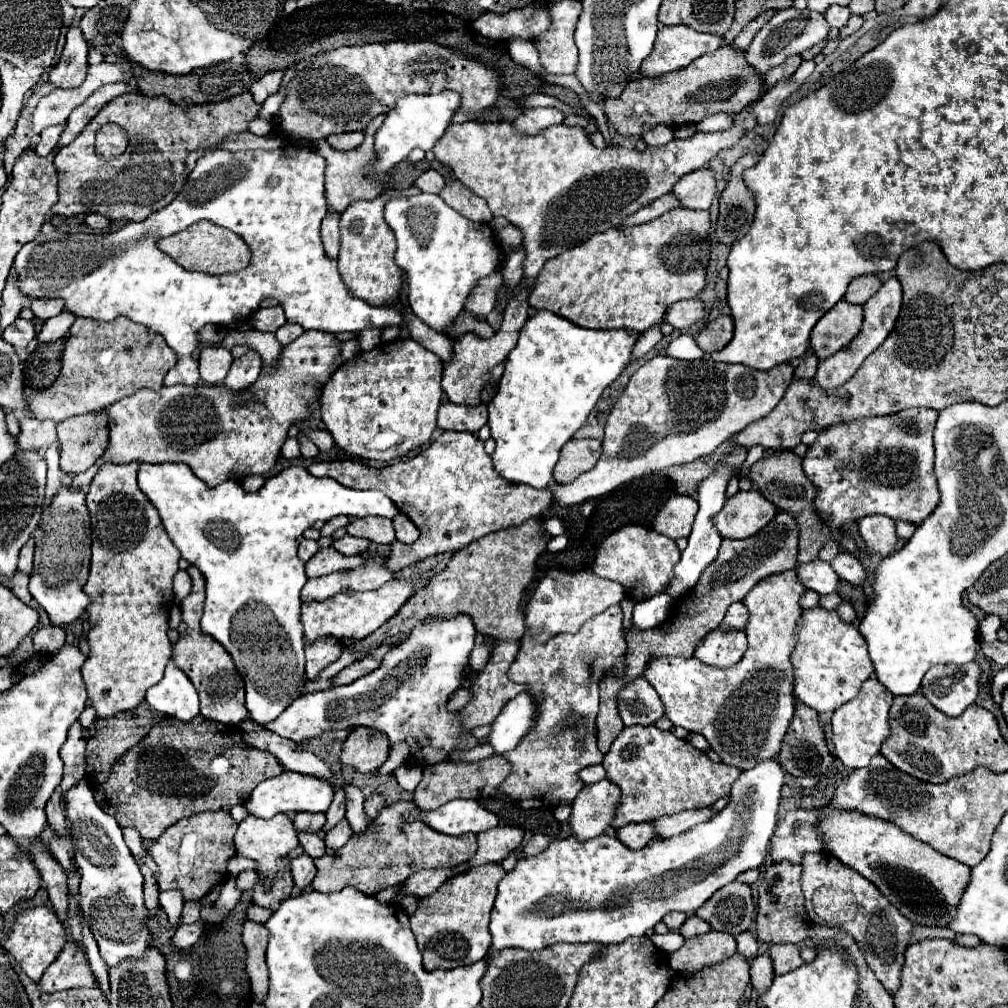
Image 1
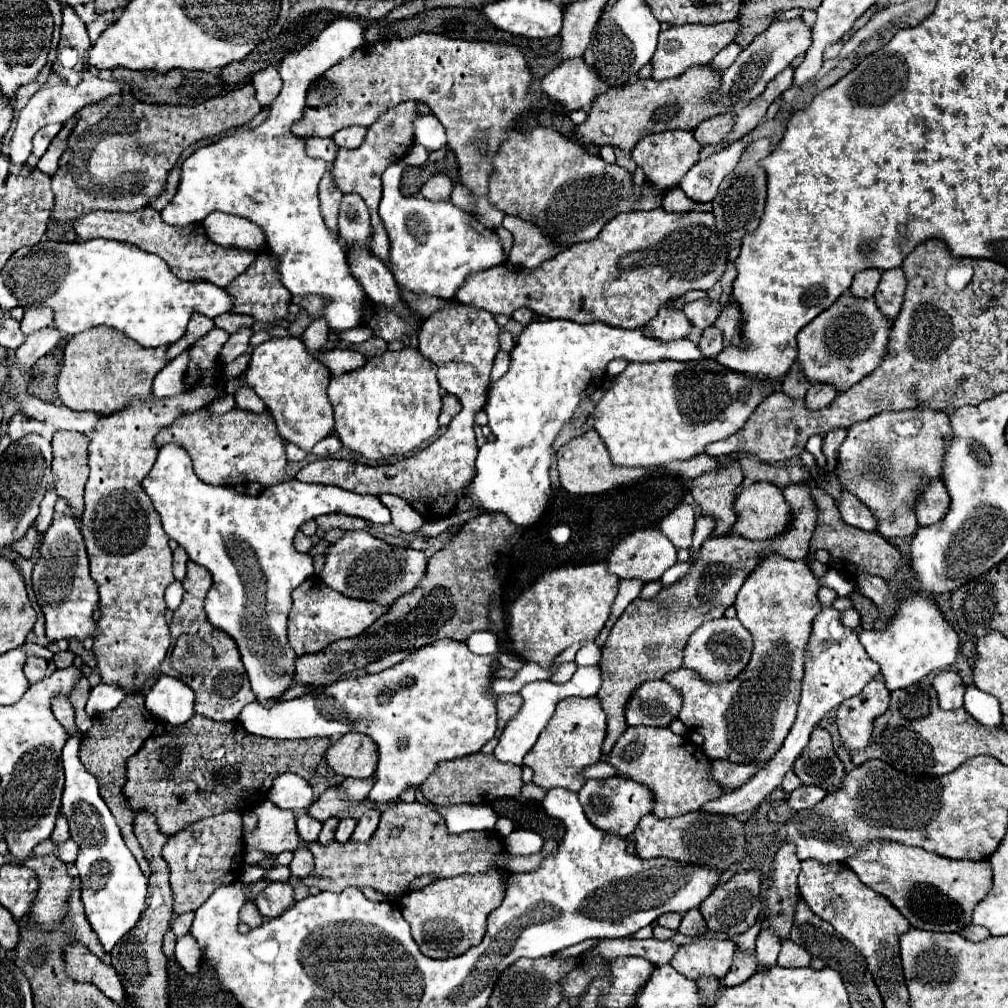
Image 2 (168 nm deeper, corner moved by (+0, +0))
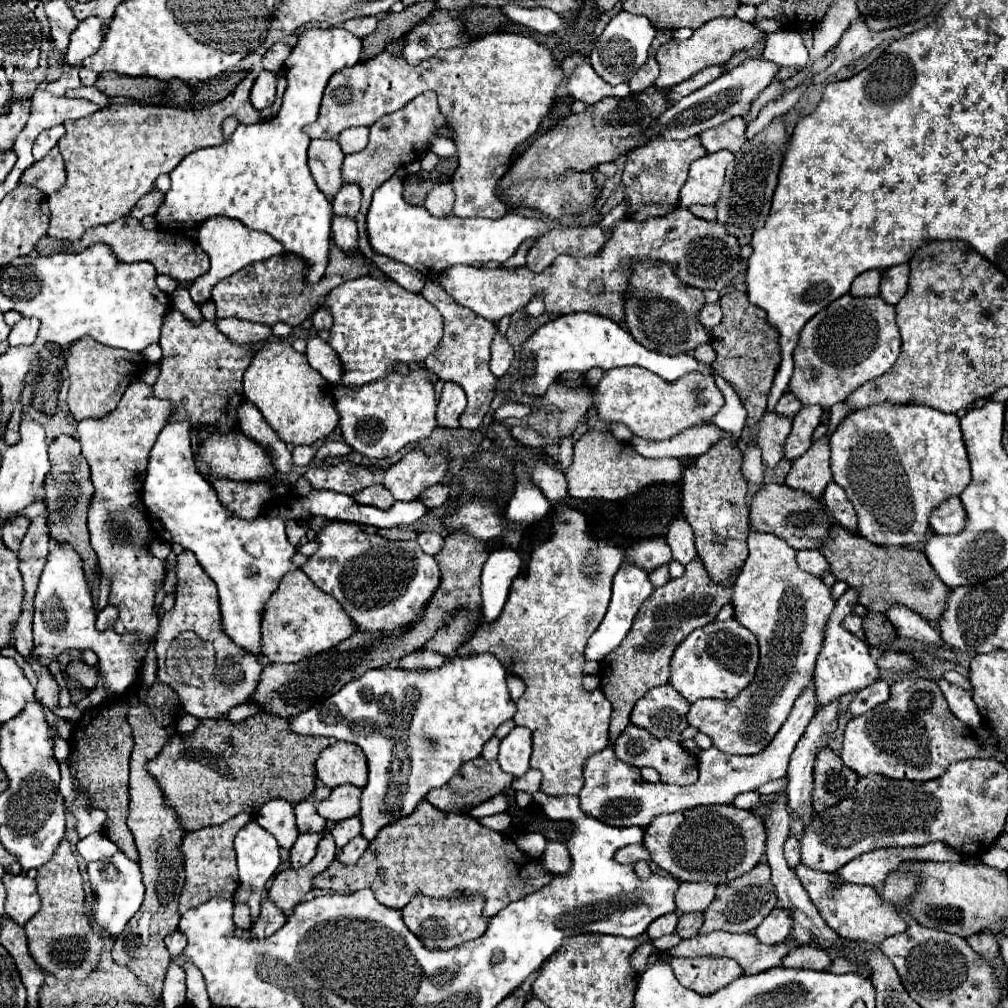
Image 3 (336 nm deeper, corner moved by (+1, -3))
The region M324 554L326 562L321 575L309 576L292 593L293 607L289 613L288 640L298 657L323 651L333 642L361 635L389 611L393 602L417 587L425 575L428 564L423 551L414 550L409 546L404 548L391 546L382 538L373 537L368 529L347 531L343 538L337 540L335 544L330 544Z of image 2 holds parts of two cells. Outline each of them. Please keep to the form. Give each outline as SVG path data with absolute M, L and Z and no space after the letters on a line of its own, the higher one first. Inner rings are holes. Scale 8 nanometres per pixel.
M368 529L347 531L343 538L330 544L320 579L335 591L348 598L372 600L391 605L417 587L427 569L428 559L421 550L411 547L397 547L373 537Z
M309 576L301 586L292 593L293 607L289 613L288 640L297 656L323 651L326 646L339 640L359 636L371 624L389 611L390 605L372 600L348 598L328 588L320 576Z

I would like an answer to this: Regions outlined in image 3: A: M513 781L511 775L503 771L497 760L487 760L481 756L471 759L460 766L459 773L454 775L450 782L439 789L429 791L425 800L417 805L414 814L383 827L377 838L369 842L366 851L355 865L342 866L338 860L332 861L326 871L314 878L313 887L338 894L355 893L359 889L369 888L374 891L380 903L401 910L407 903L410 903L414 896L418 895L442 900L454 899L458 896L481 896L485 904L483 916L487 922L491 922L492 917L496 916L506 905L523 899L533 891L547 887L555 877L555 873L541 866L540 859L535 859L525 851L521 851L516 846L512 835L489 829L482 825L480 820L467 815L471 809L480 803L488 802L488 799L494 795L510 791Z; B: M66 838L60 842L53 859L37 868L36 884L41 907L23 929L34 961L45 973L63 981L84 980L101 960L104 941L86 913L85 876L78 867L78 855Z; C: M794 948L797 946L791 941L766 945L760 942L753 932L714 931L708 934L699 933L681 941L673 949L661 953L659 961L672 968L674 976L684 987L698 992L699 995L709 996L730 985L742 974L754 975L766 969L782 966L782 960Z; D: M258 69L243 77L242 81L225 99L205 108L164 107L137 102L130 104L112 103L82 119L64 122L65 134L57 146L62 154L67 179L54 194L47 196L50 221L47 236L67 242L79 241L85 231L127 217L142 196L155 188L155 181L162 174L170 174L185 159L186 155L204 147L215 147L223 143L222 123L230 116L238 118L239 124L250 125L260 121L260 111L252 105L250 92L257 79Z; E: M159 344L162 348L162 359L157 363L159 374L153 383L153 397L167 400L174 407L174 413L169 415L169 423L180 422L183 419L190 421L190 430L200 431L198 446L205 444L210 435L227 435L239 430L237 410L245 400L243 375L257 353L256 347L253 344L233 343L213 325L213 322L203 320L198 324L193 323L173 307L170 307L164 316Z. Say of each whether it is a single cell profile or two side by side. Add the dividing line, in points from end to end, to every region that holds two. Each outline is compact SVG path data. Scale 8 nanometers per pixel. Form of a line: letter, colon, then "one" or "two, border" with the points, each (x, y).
A: two, border (425, 800), (443, 813), (460, 812), (466, 814)
B: one
C: two, border (661, 955), (727, 956), (741, 967), (743, 973)
D: one
E: one

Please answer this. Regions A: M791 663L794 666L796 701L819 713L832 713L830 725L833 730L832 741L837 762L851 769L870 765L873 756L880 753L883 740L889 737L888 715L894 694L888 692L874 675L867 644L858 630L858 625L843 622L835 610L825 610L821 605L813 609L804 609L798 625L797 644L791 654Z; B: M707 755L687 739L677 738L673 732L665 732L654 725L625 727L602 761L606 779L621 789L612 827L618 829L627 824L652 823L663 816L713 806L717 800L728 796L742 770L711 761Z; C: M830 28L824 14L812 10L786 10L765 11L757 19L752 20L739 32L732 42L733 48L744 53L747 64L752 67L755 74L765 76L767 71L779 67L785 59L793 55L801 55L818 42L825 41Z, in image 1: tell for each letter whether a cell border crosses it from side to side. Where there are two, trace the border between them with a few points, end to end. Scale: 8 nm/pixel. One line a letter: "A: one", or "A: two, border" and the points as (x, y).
A: two, border (873, 675), (860, 686), (858, 692), (851, 699), (843, 703), (832, 713)
B: one
C: two, border (776, 11), (754, 34), (744, 53)

